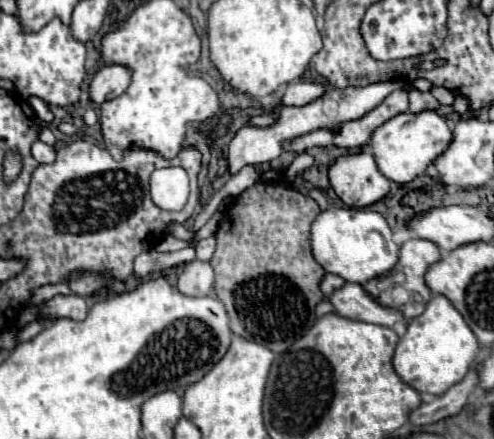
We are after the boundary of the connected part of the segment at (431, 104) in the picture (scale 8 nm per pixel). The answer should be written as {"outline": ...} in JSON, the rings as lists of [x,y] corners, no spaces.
{"outline":[[[416,88],[410,90],[410,112],[422,112],[422,110],[438,110],[438,100],[430,92],[420,92]]]}

